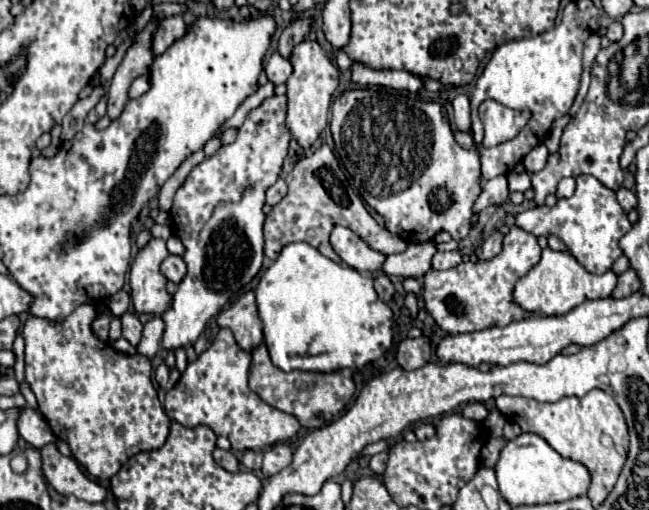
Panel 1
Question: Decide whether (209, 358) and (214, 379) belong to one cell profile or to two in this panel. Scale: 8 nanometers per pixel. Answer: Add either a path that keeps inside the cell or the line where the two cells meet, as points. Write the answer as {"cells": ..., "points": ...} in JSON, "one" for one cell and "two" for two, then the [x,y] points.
{"cells":"one","points":[[215,369]]}

